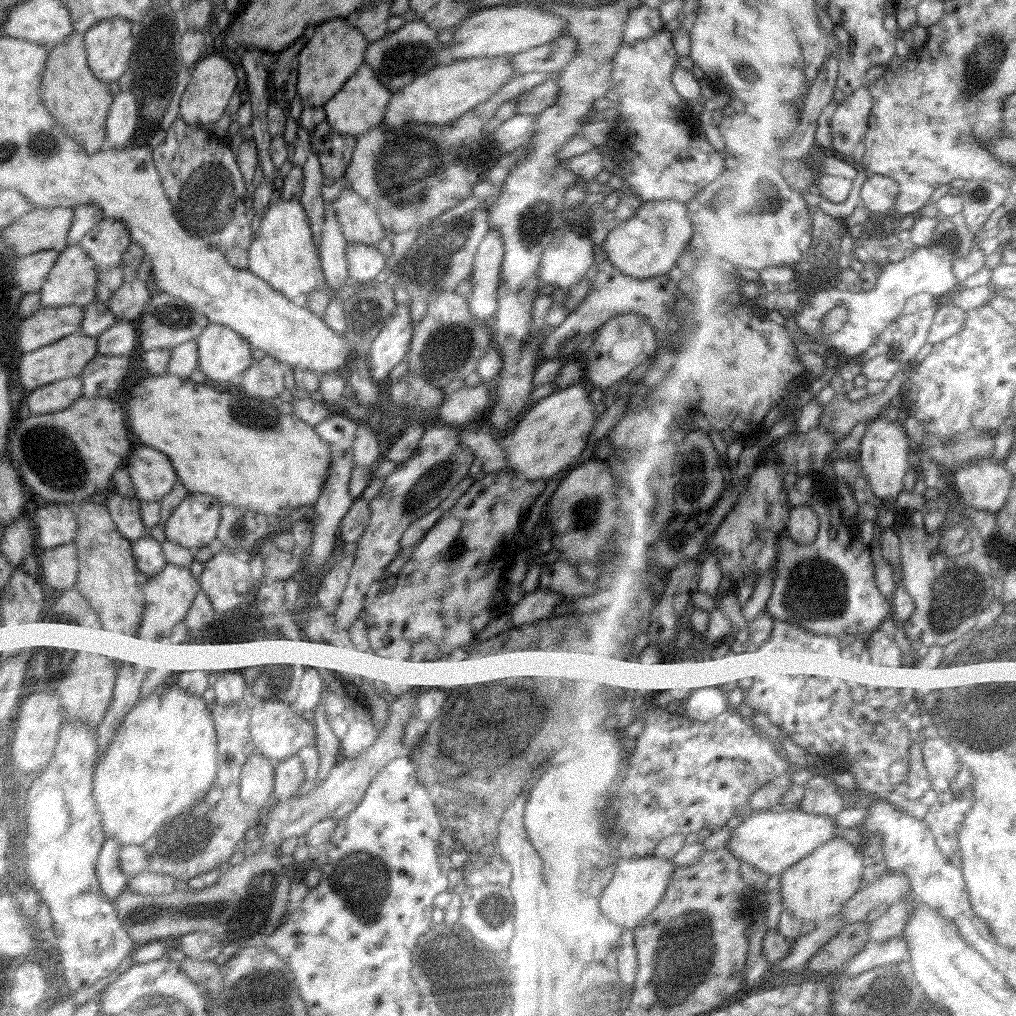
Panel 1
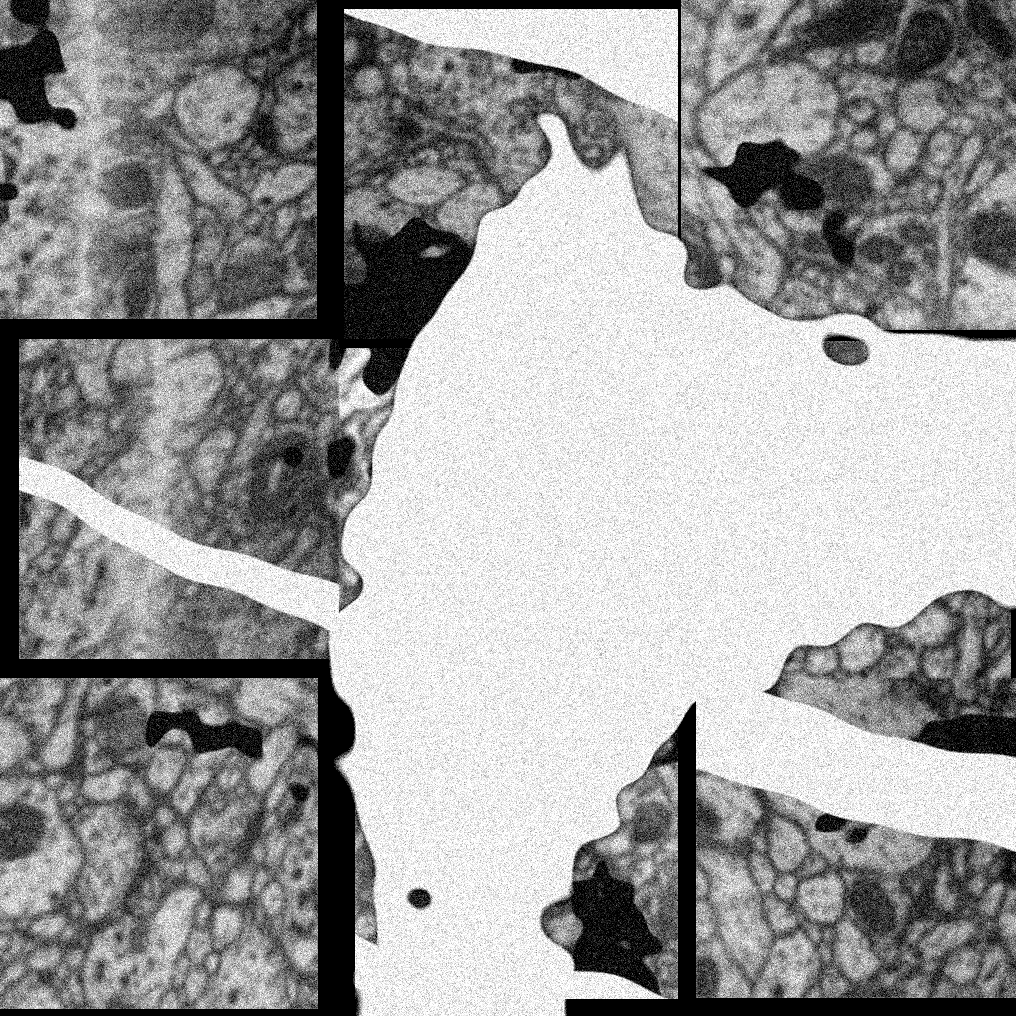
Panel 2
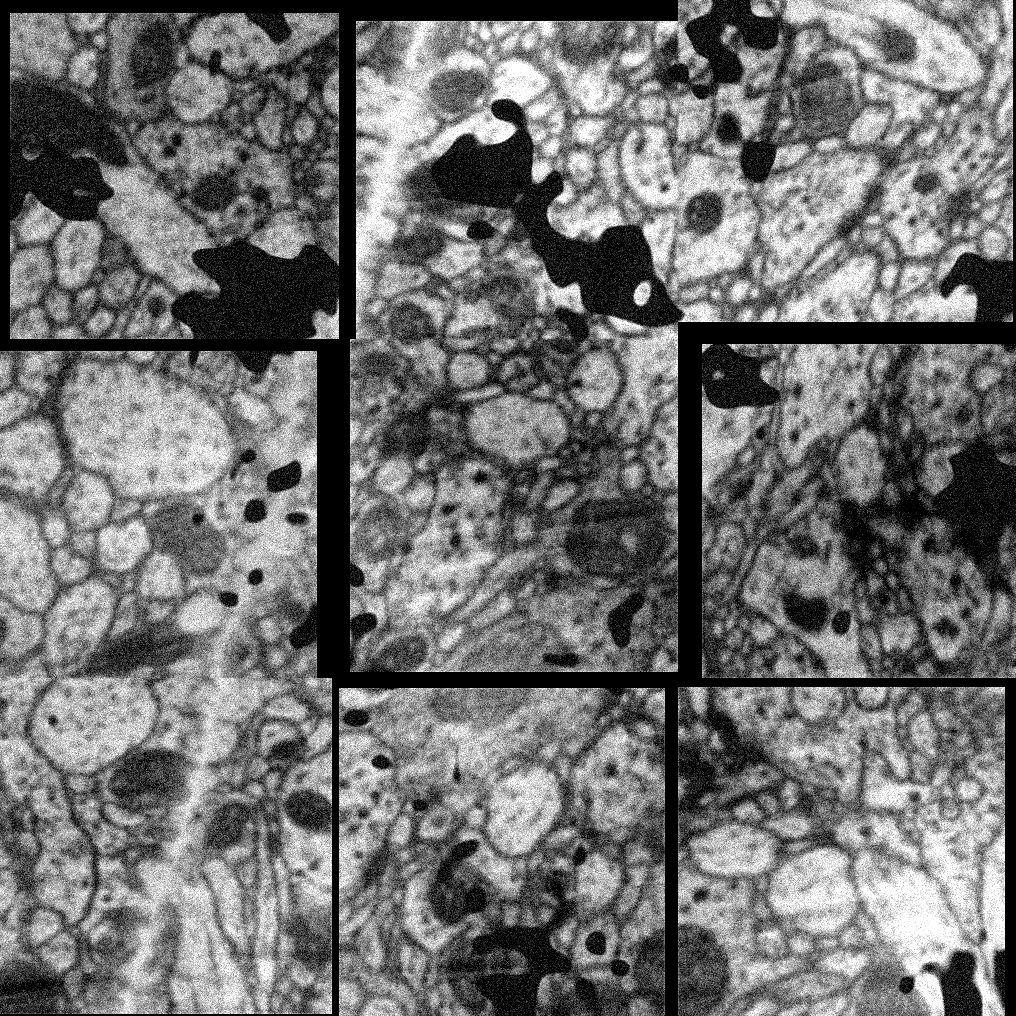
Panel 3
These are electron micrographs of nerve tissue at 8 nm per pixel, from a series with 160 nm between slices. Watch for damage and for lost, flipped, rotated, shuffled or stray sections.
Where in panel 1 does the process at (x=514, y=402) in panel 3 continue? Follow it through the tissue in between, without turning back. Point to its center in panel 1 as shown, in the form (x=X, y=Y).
(x=550, y=437)

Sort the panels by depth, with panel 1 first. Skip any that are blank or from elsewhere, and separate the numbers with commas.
1, 2, 3

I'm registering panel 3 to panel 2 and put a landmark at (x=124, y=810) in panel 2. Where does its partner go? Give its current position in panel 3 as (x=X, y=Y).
(x=822, y=174)

